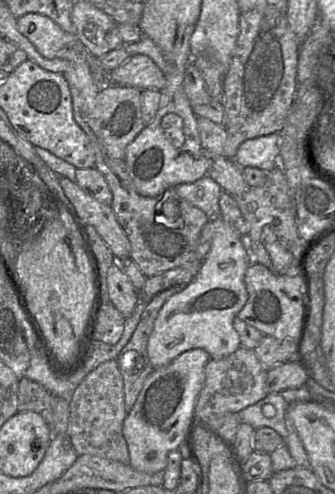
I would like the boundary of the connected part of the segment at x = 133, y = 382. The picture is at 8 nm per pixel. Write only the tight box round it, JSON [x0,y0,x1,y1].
[116,287,181,413]

